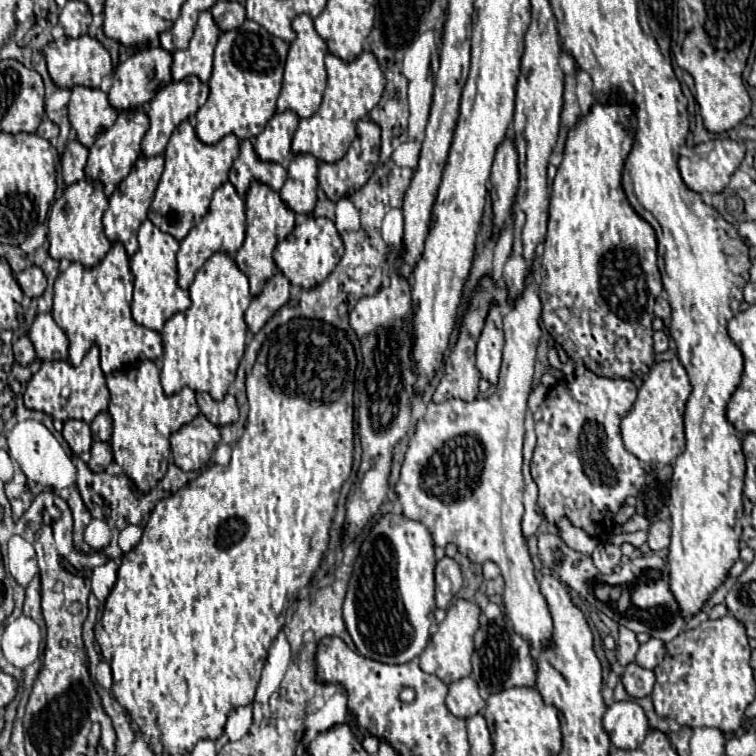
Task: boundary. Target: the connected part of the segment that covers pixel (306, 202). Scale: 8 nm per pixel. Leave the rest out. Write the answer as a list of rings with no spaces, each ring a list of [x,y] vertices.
[[[307,153],[293,155],[289,171],[287,171],[287,181],[283,189],[279,191],[279,195],[293,213],[303,213],[303,215],[313,213],[313,207],[317,201],[317,159],[313,155],[307,155]]]

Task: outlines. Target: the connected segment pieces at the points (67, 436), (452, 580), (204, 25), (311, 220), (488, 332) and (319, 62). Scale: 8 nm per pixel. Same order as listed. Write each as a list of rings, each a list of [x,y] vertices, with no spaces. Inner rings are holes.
[[[67,421],[65,427],[63,427],[63,439],[67,441],[67,445],[71,447],[71,451],[75,455],[81,455],[81,453],[89,453],[91,449],[91,429],[87,423],[83,421]]]
[[[443,557],[435,567],[435,599],[439,609],[447,609],[463,585],[459,565],[451,557]]]
[[[203,11],[199,15],[193,39],[187,49],[173,53],[173,67],[171,75],[173,81],[183,81],[185,77],[199,77],[203,83],[211,77],[211,65],[213,65],[213,49],[219,39],[219,29],[211,17],[209,11]]]
[[[309,215],[305,223],[295,227],[287,239],[277,243],[273,251],[277,269],[289,279],[291,285],[299,285],[303,289],[311,289],[323,283],[327,275],[337,267],[341,255],[343,255],[343,241],[335,229],[335,223],[325,217],[313,217],[313,215]]]
[[[493,307],[485,321],[483,333],[477,343],[477,369],[481,375],[495,385],[499,379],[501,367],[501,349],[503,349],[503,327],[501,327],[501,309]]]
[[[309,15],[295,17],[293,31],[297,33],[297,37],[289,47],[283,89],[277,99],[277,111],[295,111],[299,117],[311,117],[313,113],[317,113],[327,85],[327,71],[323,65],[323,57],[327,55],[327,43],[317,35],[313,27],[313,19]]]

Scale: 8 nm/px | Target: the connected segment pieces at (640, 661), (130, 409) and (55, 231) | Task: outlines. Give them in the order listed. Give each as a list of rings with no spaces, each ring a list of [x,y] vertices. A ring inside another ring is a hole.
[[[649,639],[639,647],[635,655],[635,663],[645,669],[653,669],[659,663],[659,659],[663,659],[663,641],[659,639]]]
[[[139,361],[117,373],[107,375],[107,387],[111,393],[111,451],[115,463],[121,465],[123,475],[129,477],[139,493],[147,493],[167,473],[167,463],[171,455],[169,437],[179,427],[189,423],[195,415],[199,415],[195,393],[191,389],[183,389],[181,393],[167,397],[159,383],[159,369],[153,361]]]
[[[79,181],[71,187],[65,189],[63,197],[57,199],[51,207],[49,213],[49,255],[55,261],[67,259],[67,261],[75,261],[81,263],[83,267],[91,269],[97,267],[99,261],[107,255],[111,243],[109,239],[103,235],[103,213],[107,209],[109,201],[103,195],[103,185],[99,183],[91,183],[91,181]]]

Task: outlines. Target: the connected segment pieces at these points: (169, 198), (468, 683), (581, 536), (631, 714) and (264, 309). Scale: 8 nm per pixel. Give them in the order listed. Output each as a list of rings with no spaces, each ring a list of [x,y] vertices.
[[[183,121],[171,135],[167,151],[165,151],[165,169],[161,175],[161,181],[157,185],[149,219],[155,223],[163,233],[173,235],[177,241],[181,241],[189,229],[203,219],[203,215],[209,209],[213,191],[227,183],[229,169],[233,161],[239,155],[239,139],[235,135],[223,137],[215,145],[205,145],[197,139],[195,129],[189,121]]]
[[[467,677],[459,679],[459,683],[453,683],[447,693],[447,709],[461,719],[469,719],[477,715],[485,707],[485,701],[479,695],[477,683]]]
[[[563,517],[559,523],[557,523],[557,529],[559,529],[559,535],[567,541],[567,545],[575,551],[581,551],[581,553],[587,553],[591,555],[591,551],[595,549],[595,543],[597,539],[595,537],[589,537],[583,529],[575,527],[567,517]]]
[[[633,701],[613,703],[603,715],[603,731],[617,749],[635,749],[649,733],[643,709]]]
[[[277,271],[273,275],[273,279],[265,285],[261,295],[251,301],[249,309],[245,311],[245,321],[253,335],[259,333],[261,327],[289,301],[289,289],[291,289],[291,285]]]

